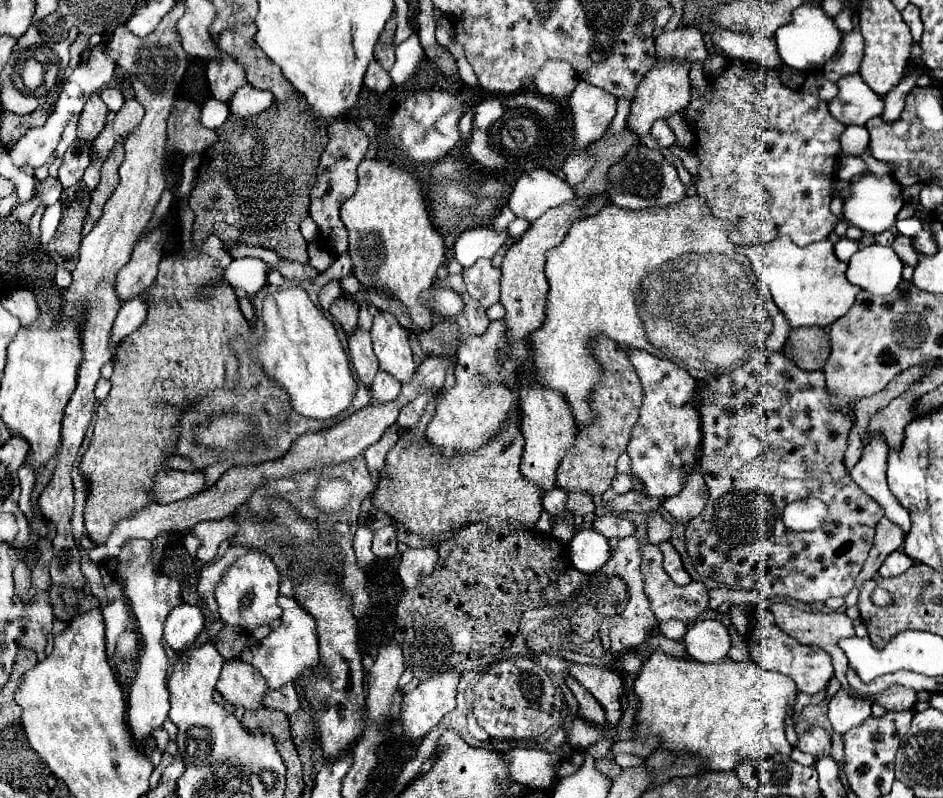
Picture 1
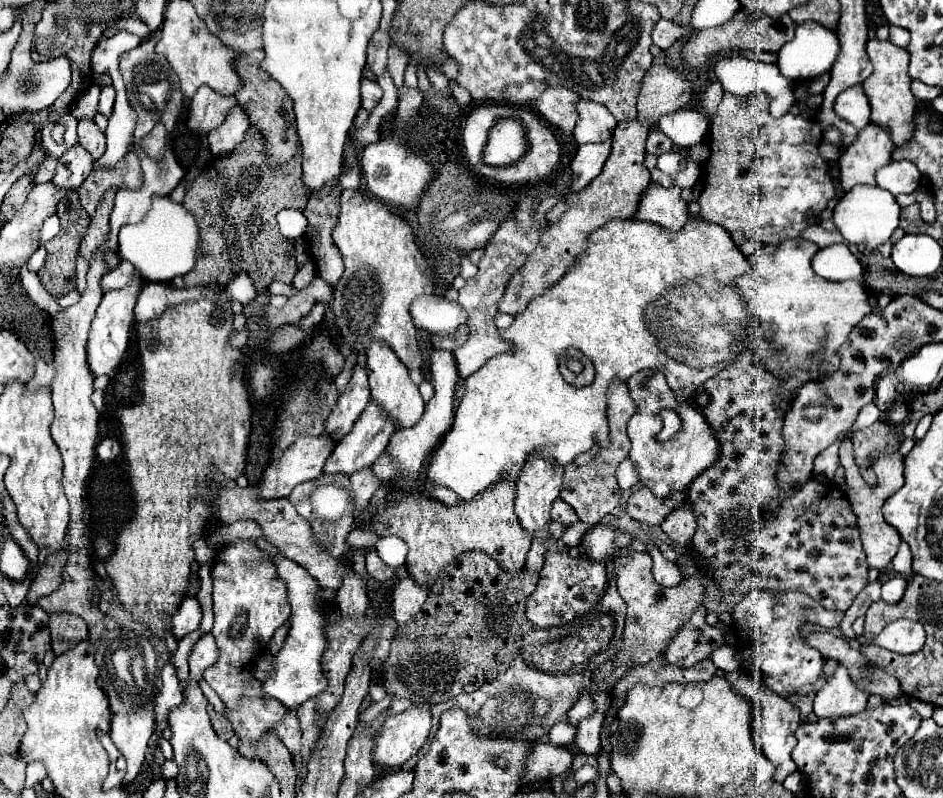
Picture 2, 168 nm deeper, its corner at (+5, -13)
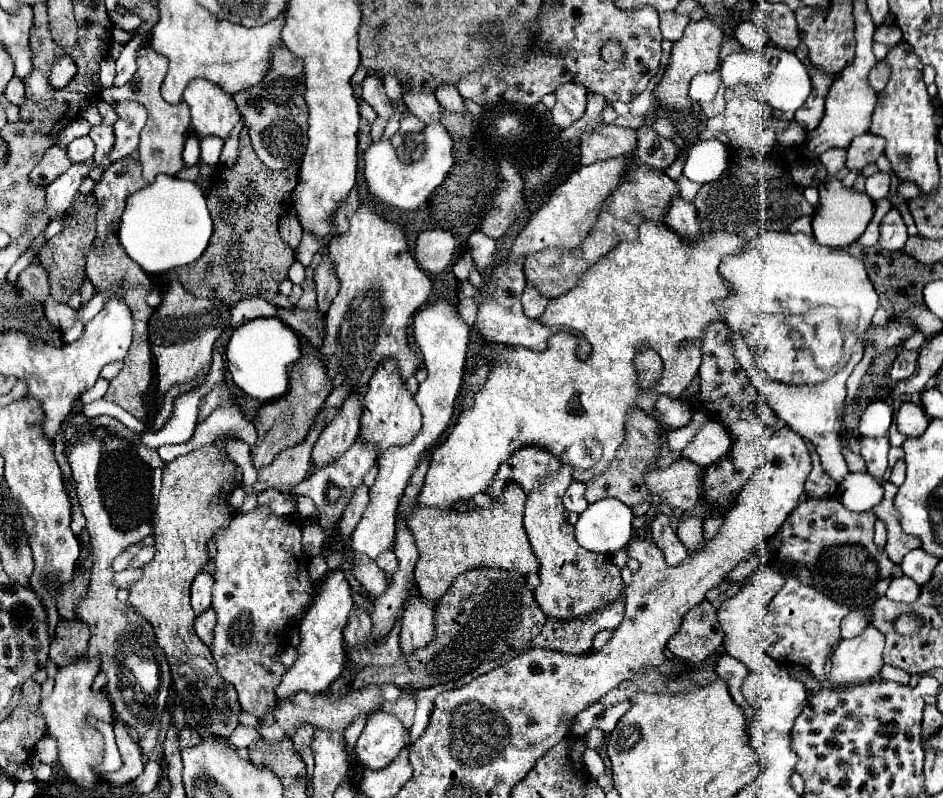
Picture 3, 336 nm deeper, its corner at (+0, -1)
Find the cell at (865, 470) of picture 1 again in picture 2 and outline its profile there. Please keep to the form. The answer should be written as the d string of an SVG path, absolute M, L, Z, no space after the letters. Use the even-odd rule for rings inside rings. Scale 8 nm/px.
M906 543L900 545L900 551L898 551L898 555L894 557L894 561L892 561L892 569L894 569L898 575L902 575L904 579L908 579L908 581L916 575L916 573L912 571L912 555L910 555L910 549L908 549Z

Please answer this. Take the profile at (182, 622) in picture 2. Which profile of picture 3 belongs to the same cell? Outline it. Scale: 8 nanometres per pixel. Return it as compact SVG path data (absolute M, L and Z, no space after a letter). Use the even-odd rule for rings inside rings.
M199 573L191 585L191 607L197 615L205 613L211 607L211 587L213 577L207 573Z

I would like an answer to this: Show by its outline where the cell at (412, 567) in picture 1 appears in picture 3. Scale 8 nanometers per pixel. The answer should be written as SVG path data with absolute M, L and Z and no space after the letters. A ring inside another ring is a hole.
M421 593L411 595L403 611L403 629L401 629L401 649L403 653L427 645L433 639L433 607L429 599Z

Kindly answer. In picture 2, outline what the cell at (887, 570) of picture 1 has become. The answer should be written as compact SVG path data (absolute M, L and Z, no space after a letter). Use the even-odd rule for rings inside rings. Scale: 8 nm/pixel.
M894 575L890 581L886 581L886 583L882 585L882 601L890 603L890 605L896 605L896 603L902 599L902 595L904 595L906 585L908 585L908 583L902 581L900 575Z

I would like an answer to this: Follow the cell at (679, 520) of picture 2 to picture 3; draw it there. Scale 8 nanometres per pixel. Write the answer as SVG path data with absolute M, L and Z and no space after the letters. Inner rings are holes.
M701 517L681 519L677 525L677 535L689 551L701 549L705 545L705 541L703 541L703 519Z

